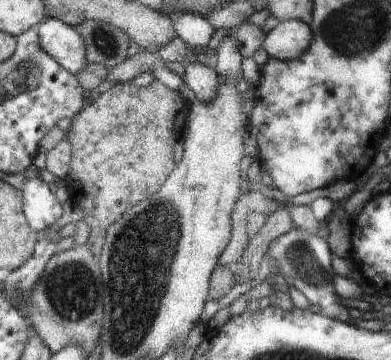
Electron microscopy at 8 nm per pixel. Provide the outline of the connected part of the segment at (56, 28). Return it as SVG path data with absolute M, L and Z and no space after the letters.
M49 17L37 27L38 36L45 51L56 59L61 67L78 76L89 63L87 44L74 26Z

